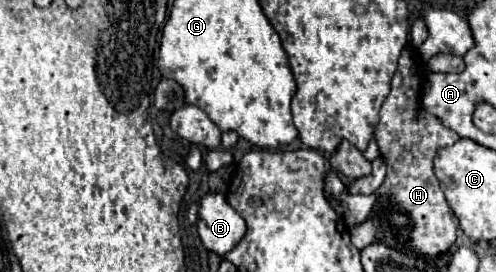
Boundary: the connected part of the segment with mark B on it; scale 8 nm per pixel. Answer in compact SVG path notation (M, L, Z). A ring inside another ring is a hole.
M206 194L200 200L198 234L206 250L228 254L246 234L246 222L230 208L224 194Z

